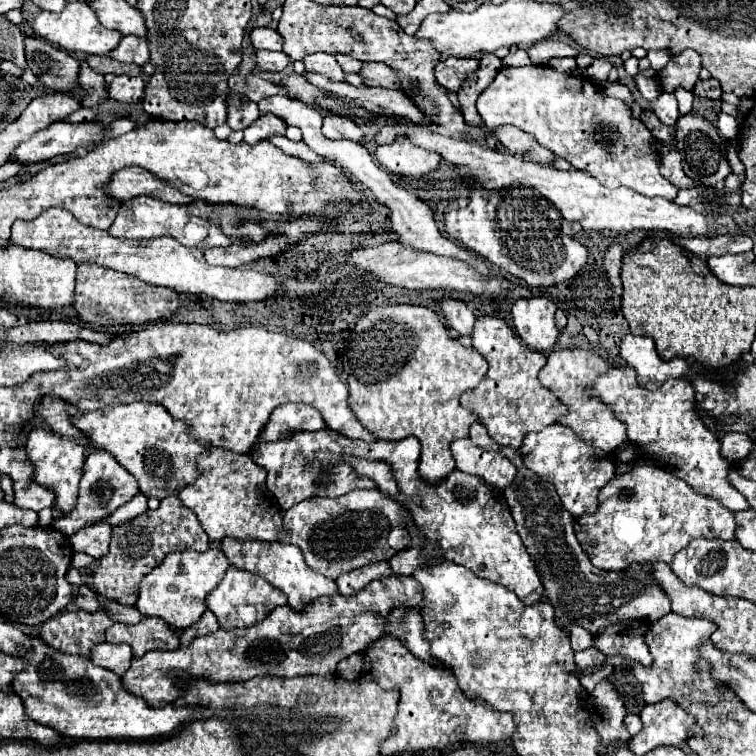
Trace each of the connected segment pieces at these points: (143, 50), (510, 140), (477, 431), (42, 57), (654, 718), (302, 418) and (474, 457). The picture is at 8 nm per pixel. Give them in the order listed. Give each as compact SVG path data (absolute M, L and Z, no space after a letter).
M126 35L118 47L114 51L108 53L112 59L120 61L120 63L136 63L136 65L144 65L150 61L150 55L148 55L148 47L146 47L146 41L136 37L136 35Z
M498 127L496 131L490 131L490 135L496 135L496 139L510 149L514 155L520 153L528 153L534 161L552 161L554 153L546 151L540 143L536 143L536 139L532 135L526 135L524 131L518 131L516 127Z
M474 423L470 427L470 439L474 443L494 443L494 439L488 435L488 431L486 431L486 427L482 423Z
M34 35L24 39L24 49L28 67L48 89L60 93L74 93L78 89L80 63L72 55Z
M666 699L642 709L642 731L632 737L630 749L652 751L660 745L680 747L690 735L698 735L700 727L676 701Z
M280 405L272 411L262 441L276 441L294 431L318 431L324 427L322 415L312 405Z
M456 439L450 445L456 469L478 475L486 483L504 489L514 479L514 465L500 451L486 451L474 445L470 439Z

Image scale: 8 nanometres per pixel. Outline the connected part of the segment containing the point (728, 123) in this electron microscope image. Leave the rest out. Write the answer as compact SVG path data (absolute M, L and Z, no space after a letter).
M720 113L718 115L718 129L726 139L734 139L736 133L738 133L738 121L732 115Z

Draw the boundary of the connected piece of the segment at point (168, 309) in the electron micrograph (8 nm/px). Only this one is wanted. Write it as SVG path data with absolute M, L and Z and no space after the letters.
M78 263L74 309L80 313L82 323L90 323L98 329L110 329L116 325L140 325L170 317L178 309L178 293L166 287L156 287L140 281L138 277L110 271L96 263Z

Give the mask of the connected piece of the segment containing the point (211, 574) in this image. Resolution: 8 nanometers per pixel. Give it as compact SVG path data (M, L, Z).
M214 547L206 551L184 549L184 551L170 553L156 569L152 569L142 579L136 607L142 615L160 617L172 627L188 629L206 611L206 593L210 593L220 583L228 567L230 567L228 559L222 555L220 549L214 549Z

